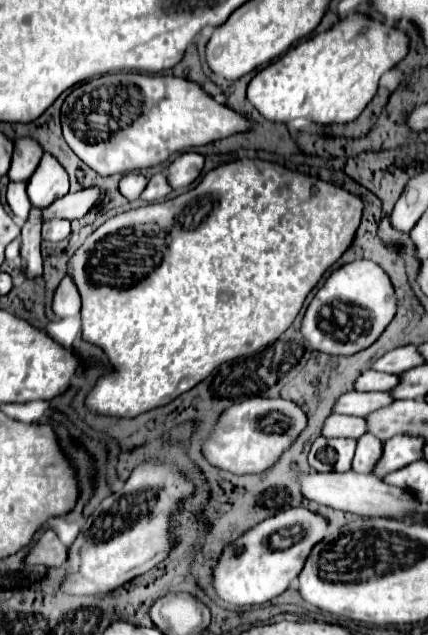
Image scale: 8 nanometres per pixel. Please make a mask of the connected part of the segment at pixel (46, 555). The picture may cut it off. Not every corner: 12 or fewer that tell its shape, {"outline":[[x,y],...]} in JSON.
{"outline":[[49,529],[27,563],[61,567],[67,547]]}

